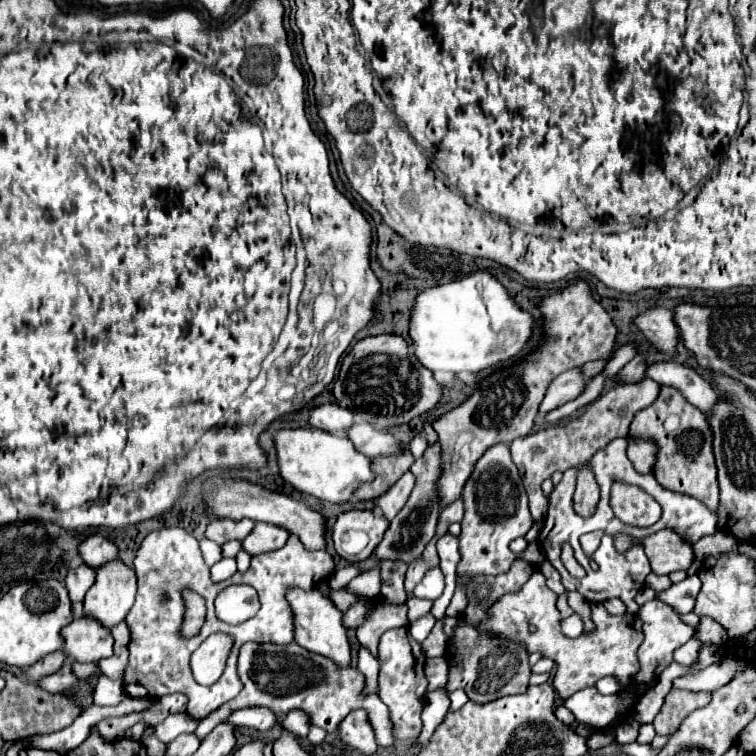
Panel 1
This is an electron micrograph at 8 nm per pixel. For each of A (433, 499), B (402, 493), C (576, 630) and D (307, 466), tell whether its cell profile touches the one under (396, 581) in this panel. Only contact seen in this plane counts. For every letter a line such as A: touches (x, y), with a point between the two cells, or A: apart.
A: touches (393, 561)
B: apart
C: apart
D: apart

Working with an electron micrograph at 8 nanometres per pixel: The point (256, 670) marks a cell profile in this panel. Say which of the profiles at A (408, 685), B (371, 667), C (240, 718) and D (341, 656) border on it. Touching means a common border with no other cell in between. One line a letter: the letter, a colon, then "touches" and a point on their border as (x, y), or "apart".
A: touches (388, 714)
B: touches (365, 681)
C: touches (253, 705)
D: touches (320, 654)

